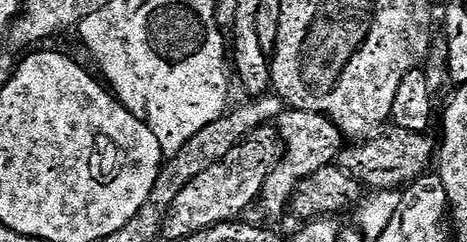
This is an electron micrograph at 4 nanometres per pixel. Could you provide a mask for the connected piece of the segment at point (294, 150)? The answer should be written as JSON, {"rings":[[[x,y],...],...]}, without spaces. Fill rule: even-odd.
{"rings":[[[289,108],[280,114],[278,118],[278,130],[280,139],[283,142],[283,157],[276,162],[276,168],[265,179],[264,189],[259,196],[259,204],[264,204],[264,209],[268,213],[280,213],[289,208],[292,204],[292,196],[296,190],[296,184],[309,177],[311,173],[317,173],[322,166],[328,167],[337,160],[338,153],[332,145],[339,146],[342,141],[342,134],[339,127],[334,124],[329,117],[324,117],[320,113],[312,113],[308,109]],[[320,132],[320,153],[316,149],[311,149],[311,133]],[[320,157],[320,162],[316,162]]]}

